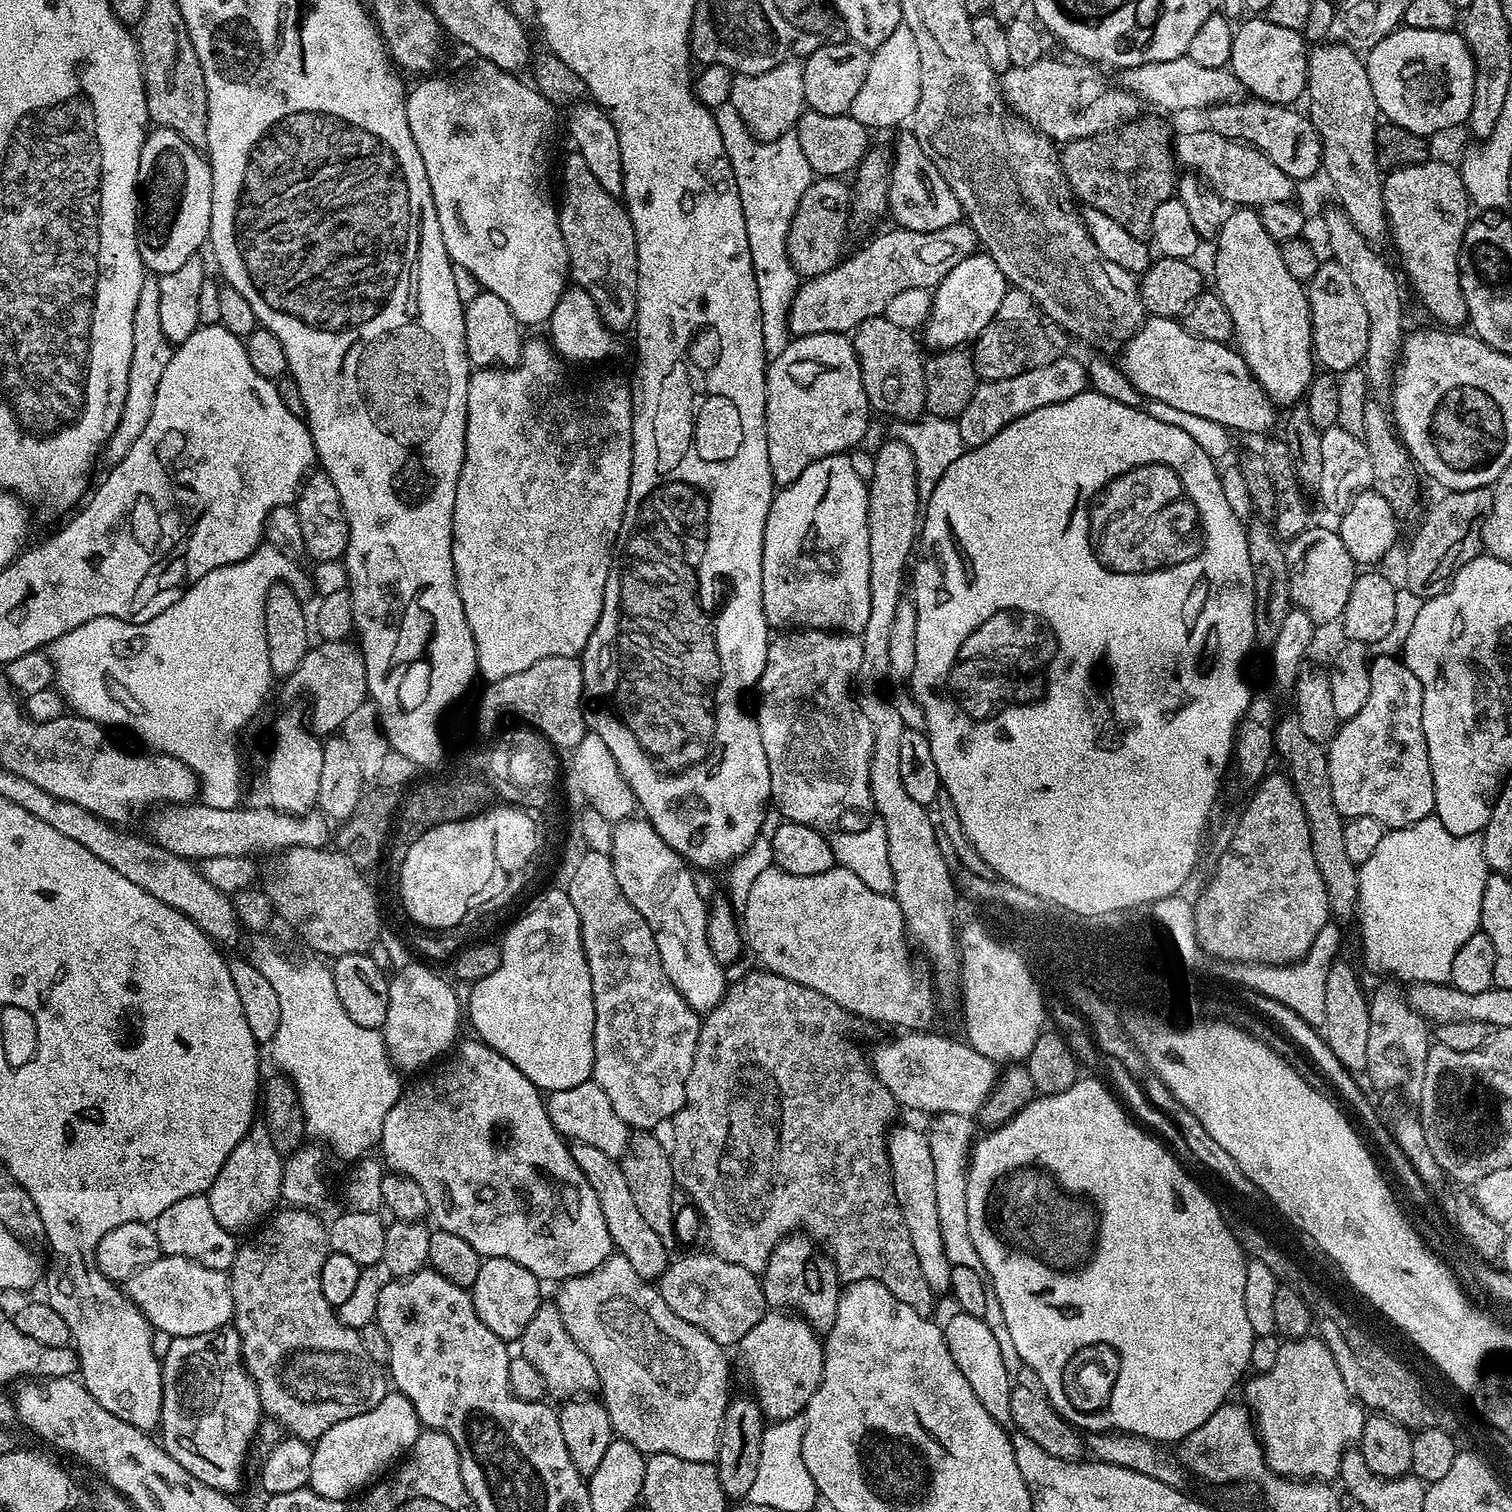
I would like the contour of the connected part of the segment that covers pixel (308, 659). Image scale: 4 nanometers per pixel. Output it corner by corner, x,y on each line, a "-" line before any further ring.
326,640
309,647
301,665
286,680
292,692
301,692
312,703
310,728
317,737
328,738
343,729
346,718
369,699
364,654
348,640

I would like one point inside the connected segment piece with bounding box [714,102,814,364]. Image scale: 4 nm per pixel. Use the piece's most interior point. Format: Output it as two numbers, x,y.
772,175

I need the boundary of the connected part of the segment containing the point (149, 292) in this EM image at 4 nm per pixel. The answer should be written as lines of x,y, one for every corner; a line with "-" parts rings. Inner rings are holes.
145,275
142,282
142,294
138,294
138,306
134,309
134,354
130,358
130,378
126,402
122,408
122,418
108,440
108,447
102,456
109,465
117,464
138,442
138,434
146,430
146,422
150,422
150,410
154,410
154,398
158,394
158,382
162,382
162,374
166,370
166,362
170,362
174,351
173,345
162,334
162,321
158,315
159,279
155,275

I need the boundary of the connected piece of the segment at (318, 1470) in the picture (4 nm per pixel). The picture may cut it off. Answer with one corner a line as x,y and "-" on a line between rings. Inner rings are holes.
399,1390
388,1391
378,1406
366,1410
366,1414
358,1414
330,1426
330,1430
315,1441
308,1479
312,1491
327,1500
349,1499
355,1488
362,1487
387,1464
395,1465
415,1444
421,1431
420,1417
412,1401

